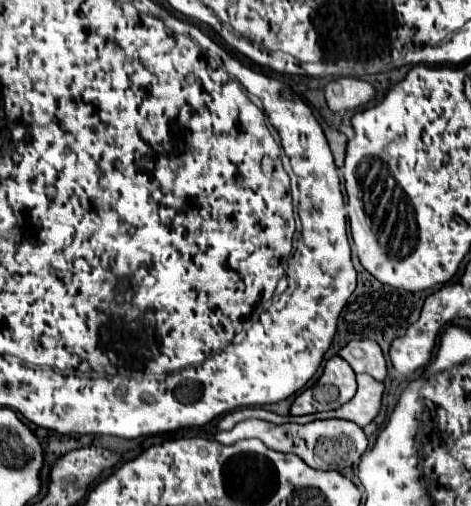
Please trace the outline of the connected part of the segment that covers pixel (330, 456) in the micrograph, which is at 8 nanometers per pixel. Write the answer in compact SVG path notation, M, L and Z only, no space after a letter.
M246 420L228 432L218 432L214 438L222 444L234 444L244 438L258 438L268 448L272 448L276 452L284 452L284 454L296 454L310 468L320 468L320 470L336 470L336 466L338 466L338 470L344 470L344 468L352 466L356 460L360 460L368 448L368 438L366 438L364 430L358 424L346 422L346 420L314 420L304 426L302 424L276 426L276 424L270 424L264 420Z

